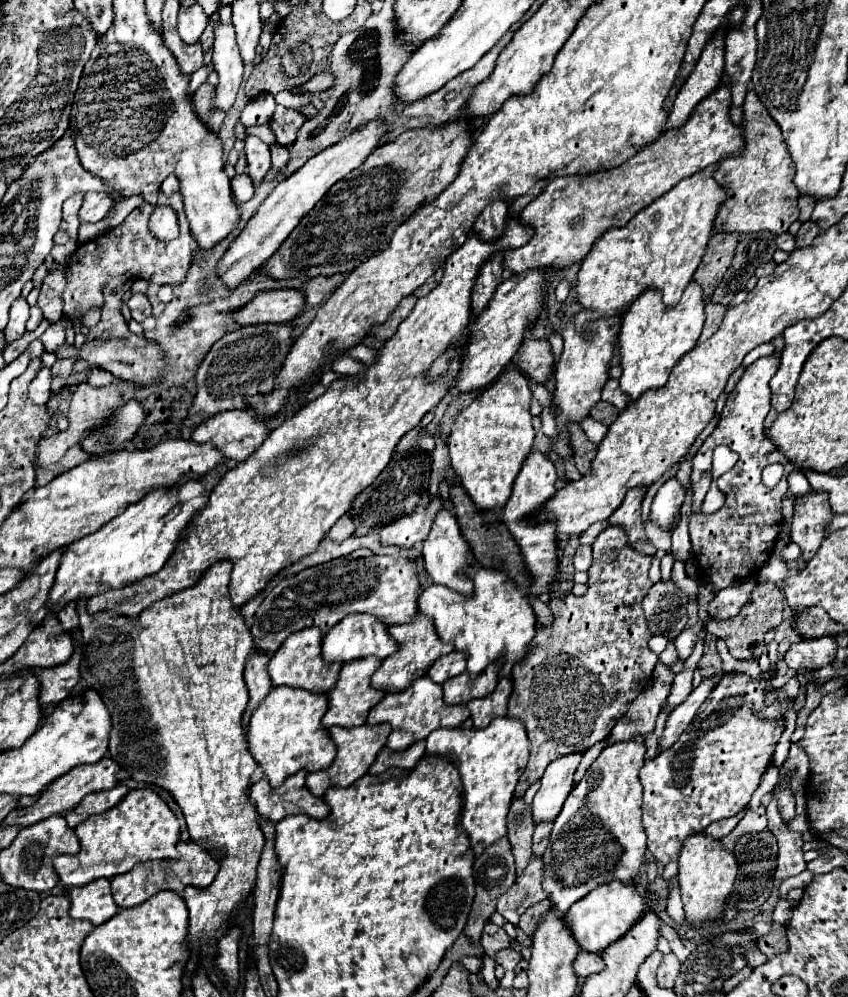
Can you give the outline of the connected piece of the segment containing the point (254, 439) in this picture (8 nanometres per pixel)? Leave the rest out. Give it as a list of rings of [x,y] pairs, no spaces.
[[[223,411],[191,431],[195,443],[213,441],[231,461],[245,461],[267,439],[269,427],[251,411]]]

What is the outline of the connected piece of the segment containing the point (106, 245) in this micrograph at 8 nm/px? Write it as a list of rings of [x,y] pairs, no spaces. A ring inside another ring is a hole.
[[[159,191],[159,205],[167,205],[177,213],[177,223],[179,223],[179,237],[173,241],[159,241],[151,233],[139,233],[139,223],[147,223],[153,205],[141,203],[137,209],[131,211],[131,215],[115,229],[99,235],[93,241],[87,241],[79,245],[79,249],[73,253],[65,267],[65,277],[67,277],[67,287],[63,291],[63,315],[73,317],[73,315],[85,315],[93,307],[103,307],[103,285],[107,279],[117,277],[117,275],[127,275],[133,279],[145,279],[151,283],[159,285],[179,285],[185,281],[185,275],[191,267],[191,231],[189,231],[189,221],[183,211],[183,199],[181,193],[175,193],[173,197],[165,197]]]

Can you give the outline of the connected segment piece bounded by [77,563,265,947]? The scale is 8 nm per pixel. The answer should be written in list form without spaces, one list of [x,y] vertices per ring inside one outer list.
[[[217,563],[215,567],[211,567],[201,581],[197,581],[197,585],[179,591],[171,597],[165,597],[157,603],[153,603],[149,609],[145,609],[137,619],[129,619],[129,617],[121,617],[115,615],[111,611],[103,611],[103,613],[95,613],[95,615],[87,615],[85,613],[85,605],[87,599],[77,601],[77,611],[79,611],[79,621],[81,621],[81,635],[83,635],[83,657],[81,657],[81,677],[89,683],[89,687],[93,691],[97,691],[101,695],[101,699],[105,701],[105,707],[111,713],[111,721],[113,721],[113,729],[109,731],[109,755],[113,757],[113,761],[129,773],[131,779],[135,781],[145,781],[151,785],[157,785],[165,791],[169,791],[173,795],[173,799],[177,801],[177,805],[181,807],[185,821],[187,821],[187,829],[191,839],[201,845],[207,853],[211,853],[211,857],[221,865],[215,881],[205,887],[205,889],[185,889],[183,897],[189,909],[189,935],[187,935],[187,945],[195,945],[195,943],[207,943],[209,937],[229,919],[229,915],[233,913],[233,909],[245,901],[255,885],[255,877],[257,877],[257,863],[265,845],[265,837],[259,829],[259,813],[255,809],[255,805],[249,801],[249,785],[253,781],[253,775],[257,773],[259,765],[253,759],[253,755],[249,753],[247,747],[247,737],[241,725],[241,715],[245,711],[247,705],[247,689],[243,683],[243,667],[245,667],[245,659],[253,649],[253,641],[249,641],[249,627],[245,625],[239,609],[233,607],[231,599],[229,599],[229,591],[227,591],[227,583],[229,583],[229,575],[231,575],[231,563]]]

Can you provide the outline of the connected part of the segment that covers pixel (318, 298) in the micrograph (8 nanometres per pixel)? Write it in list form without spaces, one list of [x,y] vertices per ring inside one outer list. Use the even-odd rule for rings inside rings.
[[[337,273],[337,275],[331,275],[331,277],[315,277],[311,281],[305,283],[305,297],[307,297],[307,305],[309,307],[315,307],[319,305],[329,293],[335,291],[335,287],[339,287],[343,281],[345,281],[347,275],[343,273]]]

